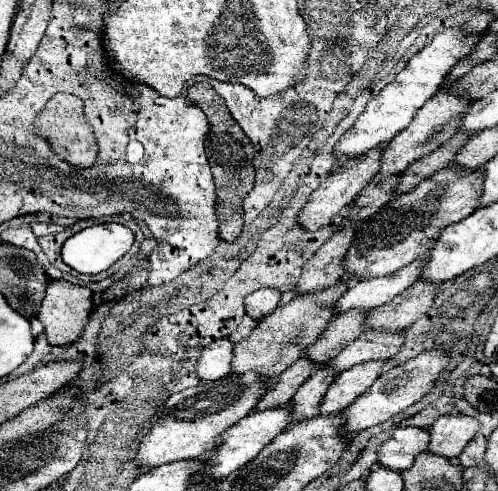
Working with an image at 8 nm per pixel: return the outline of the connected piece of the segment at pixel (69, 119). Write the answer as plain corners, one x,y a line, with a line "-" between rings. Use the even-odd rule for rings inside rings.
56,94
50,98
50,102
44,106
44,110
36,116
34,124
32,124
32,132
42,136
52,150
66,160
70,166
74,168
88,168
94,166
98,154
96,154
96,138
92,134
90,122
84,114
84,104
80,102
80,98
72,96
72,94

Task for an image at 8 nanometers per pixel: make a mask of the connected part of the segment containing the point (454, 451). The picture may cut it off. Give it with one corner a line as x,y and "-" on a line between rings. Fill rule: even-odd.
440,416
430,426
430,452
446,458
458,458
478,430
480,422
472,416

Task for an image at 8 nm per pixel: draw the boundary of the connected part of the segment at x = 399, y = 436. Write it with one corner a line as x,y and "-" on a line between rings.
396,428
394,438
384,442
378,452
378,462
392,470
408,470
420,452
428,450
426,428

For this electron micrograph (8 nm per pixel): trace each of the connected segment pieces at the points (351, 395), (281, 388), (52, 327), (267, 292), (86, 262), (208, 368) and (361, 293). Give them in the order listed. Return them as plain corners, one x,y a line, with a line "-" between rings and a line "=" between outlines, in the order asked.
364,362
360,366
352,366
344,370
336,382
328,388
320,412
322,414
336,414
344,408
348,408
358,396
362,396
374,380
386,370
386,362
=
300,358
298,362
294,362
288,370
284,370
278,376
278,382
274,382
268,390
268,394
258,402
256,410
268,410
268,408
276,408
280,404
286,404
288,400
292,400
292,396
296,394
296,390
304,384
304,380
308,380
312,376
312,372
318,368
316,362
308,362
308,358
=
52,280
46,288
46,296
42,302
42,308
38,312
38,320
44,324
46,328
46,336
48,342
54,346
64,346
64,344
72,344
76,342
76,338
80,338
80,334
84,332
84,326
88,324
88,318
94,310
94,302
92,302
92,290
82,288
82,286
74,286
66,280
=
262,288
250,296
246,296
244,304
246,304
246,314
254,320
262,320
264,316
272,314
278,308
282,292
274,290
274,288
=
96,224
70,236
62,246
62,260
82,274
100,274
120,260
132,246
134,232
122,224
=
220,338
212,342
208,348
202,350
202,356
198,360
198,378
200,380
220,380
226,374
230,374
234,358
234,342
228,338
=
416,260
384,278
366,278
364,282
352,284
336,304
338,312
346,312
352,308
372,310
390,302
394,296
398,296
416,282
416,274
420,274
420,262
424,260

